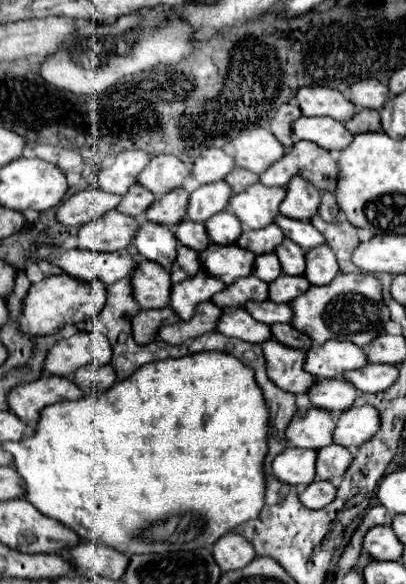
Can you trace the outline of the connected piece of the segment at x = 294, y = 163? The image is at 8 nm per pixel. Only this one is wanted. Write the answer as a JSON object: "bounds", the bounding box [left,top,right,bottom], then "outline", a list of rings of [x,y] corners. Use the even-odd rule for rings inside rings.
{"bounds":[260,141,340,193],"outline":[[[296,141],[280,161],[270,165],[270,169],[260,175],[260,183],[268,187],[286,187],[292,177],[302,177],[310,181],[320,193],[334,193],[338,173],[340,169],[330,151],[312,141]]]}

